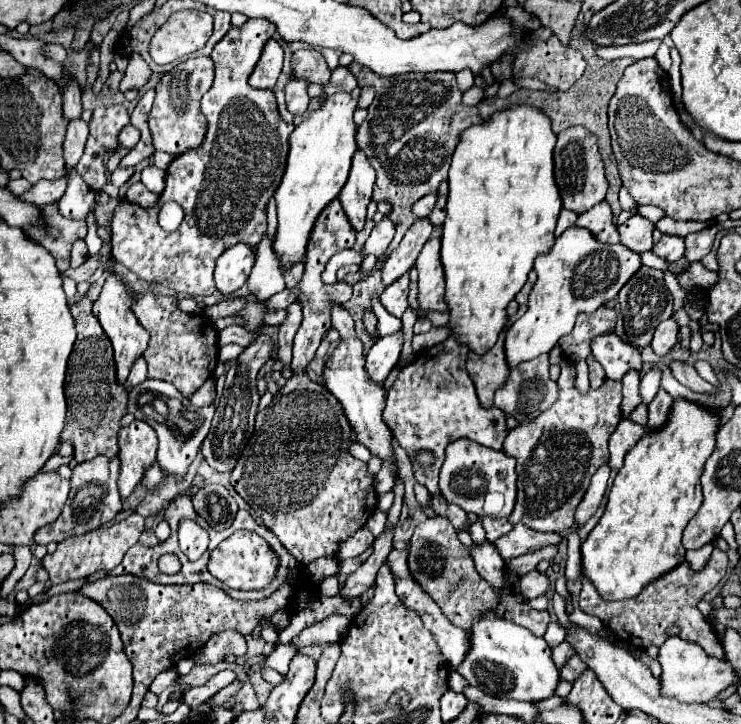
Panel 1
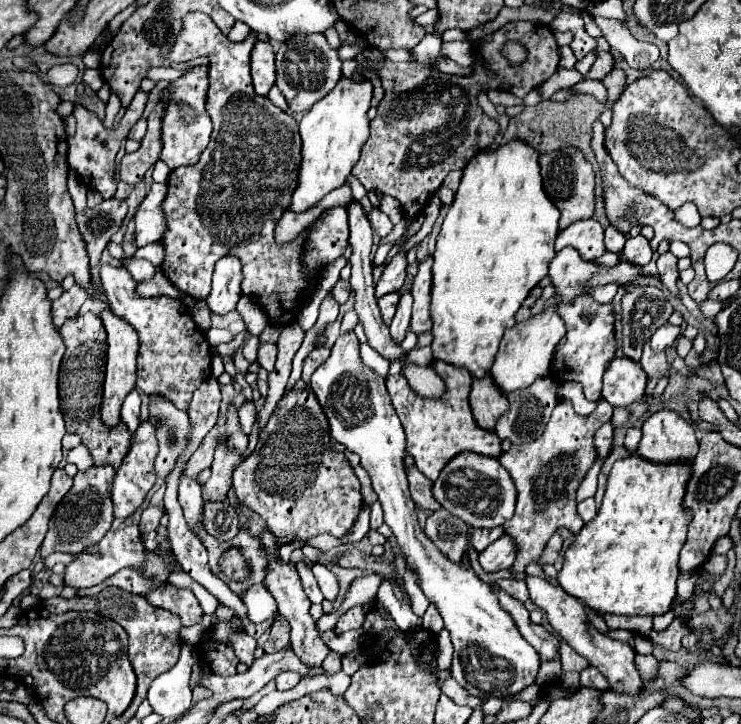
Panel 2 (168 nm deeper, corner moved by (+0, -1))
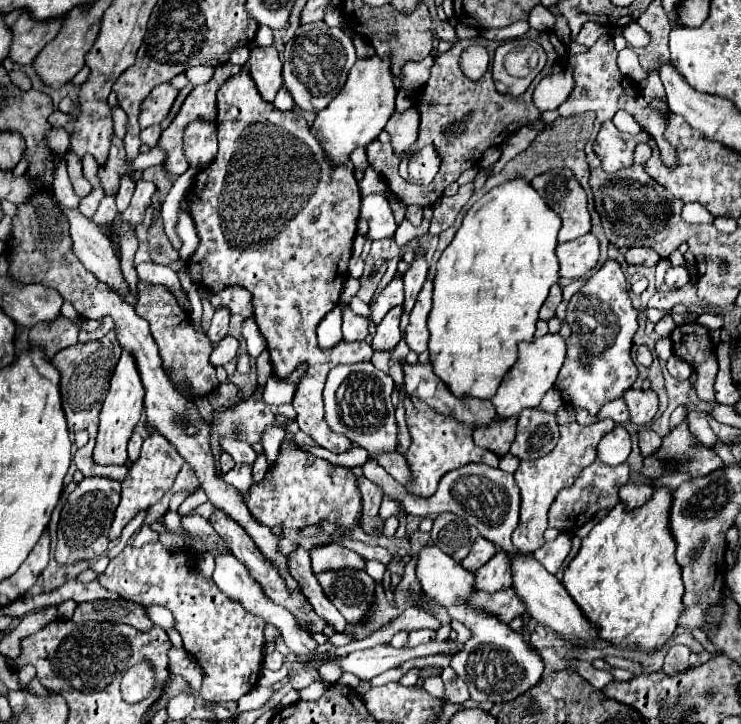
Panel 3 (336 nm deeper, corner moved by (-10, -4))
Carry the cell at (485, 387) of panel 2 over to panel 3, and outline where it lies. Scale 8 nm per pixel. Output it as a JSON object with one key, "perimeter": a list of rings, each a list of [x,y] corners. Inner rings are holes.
{"perimeter":[[[509,417],[509,419],[499,419],[489,427],[475,429],[473,433],[475,445],[493,451],[499,457],[507,455],[511,441],[515,439],[515,423],[517,423],[517,417]]]}

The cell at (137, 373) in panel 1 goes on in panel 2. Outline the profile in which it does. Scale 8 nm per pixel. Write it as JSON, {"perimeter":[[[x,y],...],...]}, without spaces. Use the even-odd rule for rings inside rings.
{"perimeter":[[[135,388],[127,394],[123,408],[121,408],[121,420],[127,424],[127,428],[131,432],[139,426],[139,406],[141,406],[141,398],[139,398],[139,392]]]}

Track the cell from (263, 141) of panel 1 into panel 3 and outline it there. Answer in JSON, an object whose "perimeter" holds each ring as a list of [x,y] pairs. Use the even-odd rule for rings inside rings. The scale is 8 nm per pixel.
{"perimeter":[[[247,71],[231,77],[217,93],[217,137],[219,153],[215,161],[195,177],[193,187],[187,193],[191,217],[201,239],[199,249],[187,261],[191,277],[211,291],[241,285],[251,293],[253,319],[267,341],[273,375],[287,379],[301,363],[307,363],[293,397],[299,429],[317,445],[333,453],[345,453],[353,447],[353,443],[329,429],[323,417],[323,385],[327,373],[335,365],[371,361],[373,349],[365,341],[341,341],[341,345],[321,349],[317,345],[315,329],[327,311],[339,303],[343,283],[349,277],[347,263],[351,259],[353,239],[357,233],[361,199],[359,183],[355,185],[353,163],[347,161],[347,165],[331,169],[331,161],[327,153],[323,153],[319,141],[311,135],[307,121],[295,111],[279,111],[273,103],[263,101]]]}

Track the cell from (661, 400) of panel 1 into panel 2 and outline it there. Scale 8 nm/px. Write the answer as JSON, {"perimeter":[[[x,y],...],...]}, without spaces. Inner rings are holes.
{"perimeter":[[[659,410],[651,414],[643,424],[643,438],[636,453],[651,462],[691,462],[697,454],[695,430],[673,410]]]}

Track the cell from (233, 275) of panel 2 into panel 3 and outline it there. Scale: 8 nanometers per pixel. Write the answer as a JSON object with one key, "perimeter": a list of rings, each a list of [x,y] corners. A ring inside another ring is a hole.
{"perimeter":[[[221,307],[221,309],[215,311],[211,327],[207,329],[207,337],[209,337],[213,347],[227,335],[227,329],[229,329],[229,309]]]}

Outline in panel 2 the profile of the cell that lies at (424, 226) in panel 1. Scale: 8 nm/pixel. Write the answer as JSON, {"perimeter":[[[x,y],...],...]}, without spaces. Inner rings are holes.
{"perimeter":[[[399,252],[393,256],[393,260],[387,264],[387,268],[381,274],[381,280],[375,286],[375,296],[381,298],[389,292],[399,292],[405,282],[405,268],[407,268],[407,252]]]}

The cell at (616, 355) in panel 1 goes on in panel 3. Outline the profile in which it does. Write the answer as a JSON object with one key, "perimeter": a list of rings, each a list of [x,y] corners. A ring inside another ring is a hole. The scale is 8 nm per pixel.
{"perimeter":[[[629,389],[625,393],[625,403],[631,413],[631,421],[635,425],[645,425],[651,423],[655,413],[657,413],[657,395],[653,391],[635,391]]]}

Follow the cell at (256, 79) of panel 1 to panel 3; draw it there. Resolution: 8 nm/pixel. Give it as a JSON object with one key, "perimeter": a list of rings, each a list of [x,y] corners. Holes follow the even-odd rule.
{"perimeter":[[[255,47],[249,57],[249,75],[255,81],[259,95],[265,101],[273,101],[279,91],[281,79],[281,61],[275,47]]]}

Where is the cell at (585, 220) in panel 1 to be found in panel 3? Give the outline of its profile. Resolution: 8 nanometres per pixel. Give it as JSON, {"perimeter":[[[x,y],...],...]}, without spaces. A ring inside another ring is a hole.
{"perimeter":[[[587,233],[575,241],[557,245],[559,259],[559,277],[575,279],[587,275],[597,265],[599,259],[599,241],[593,233]]]}

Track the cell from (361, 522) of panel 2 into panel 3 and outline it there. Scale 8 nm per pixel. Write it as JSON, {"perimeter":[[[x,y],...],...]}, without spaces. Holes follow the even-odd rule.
{"perimeter":[[[367,459],[363,465],[363,475],[371,479],[373,483],[379,483],[384,494],[389,495],[391,499],[401,499],[405,501],[405,511],[409,515],[417,517],[427,517],[427,515],[439,515],[443,511],[451,511],[457,517],[469,521],[471,525],[477,527],[479,535],[485,537],[487,541],[493,541],[495,545],[501,545],[505,551],[515,549],[511,543],[511,533],[519,523],[519,487],[515,485],[513,475],[503,473],[501,469],[493,469],[487,465],[471,463],[463,465],[463,469],[455,469],[439,481],[439,487],[433,497],[421,499],[421,497],[411,497],[405,493],[403,485],[397,483],[391,475],[383,471],[383,467],[375,459]]]}

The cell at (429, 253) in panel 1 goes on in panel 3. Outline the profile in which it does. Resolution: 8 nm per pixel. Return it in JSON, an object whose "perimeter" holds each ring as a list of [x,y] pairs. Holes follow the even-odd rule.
{"perimeter":[[[425,281],[417,303],[409,315],[409,325],[405,327],[405,341],[409,345],[411,351],[415,351],[417,355],[427,351],[427,339],[429,339],[429,331],[427,331],[427,315],[431,311],[431,293],[433,293],[433,283]]]}

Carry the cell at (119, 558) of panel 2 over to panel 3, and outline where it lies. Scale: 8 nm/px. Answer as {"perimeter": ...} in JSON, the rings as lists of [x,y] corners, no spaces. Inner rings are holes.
{"perimeter":[[[161,543],[143,547],[127,545],[111,559],[107,571],[99,575],[99,583],[123,599],[141,605],[163,605],[173,613],[185,651],[197,659],[203,671],[199,689],[203,701],[237,701],[255,687],[263,663],[265,621],[247,613],[243,605],[223,595],[209,577],[203,577],[197,553],[191,553],[191,549],[169,551]]]}

